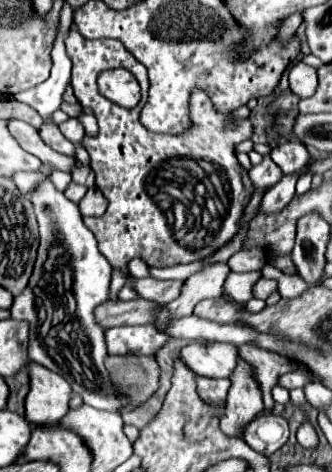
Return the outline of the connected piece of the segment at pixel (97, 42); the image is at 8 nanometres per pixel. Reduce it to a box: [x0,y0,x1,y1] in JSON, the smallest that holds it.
[66,29,252,271]

